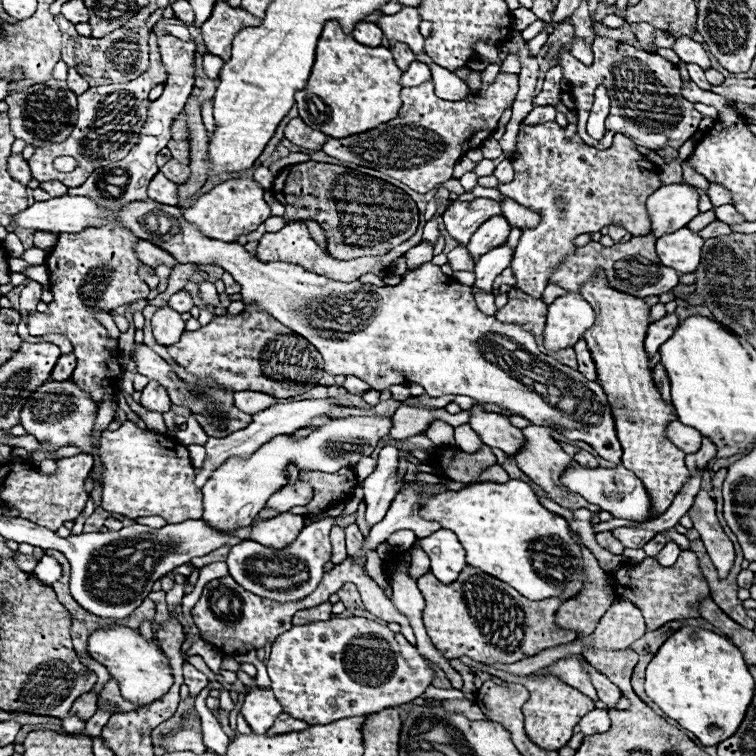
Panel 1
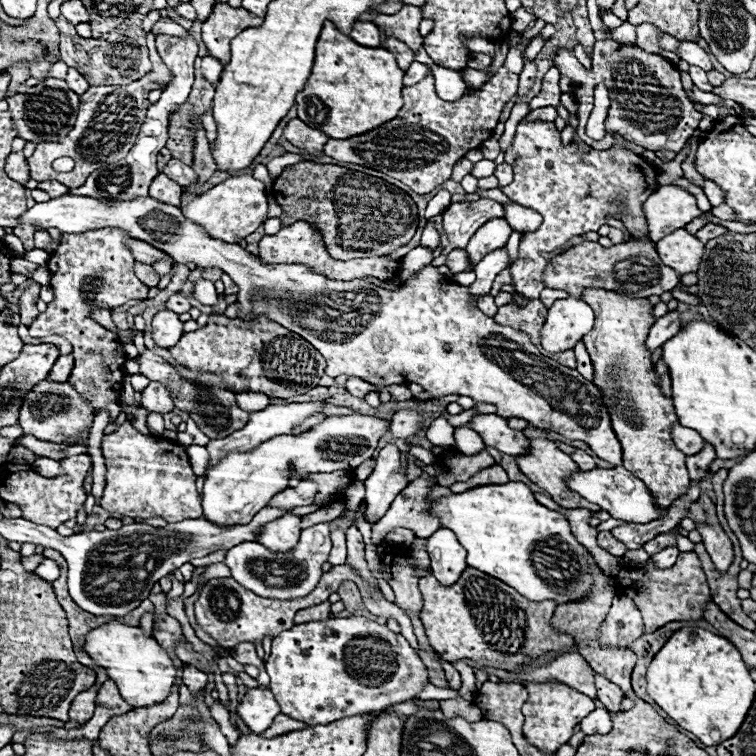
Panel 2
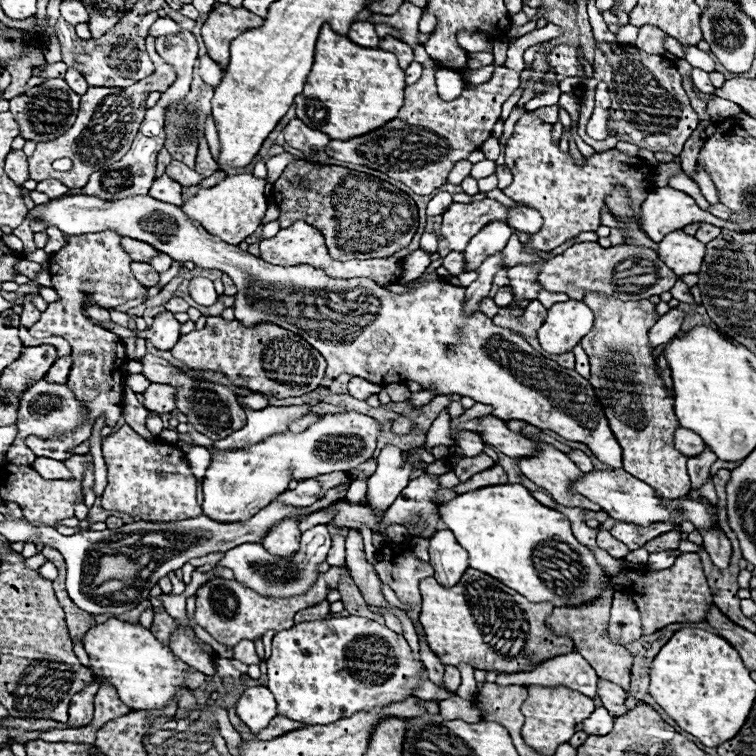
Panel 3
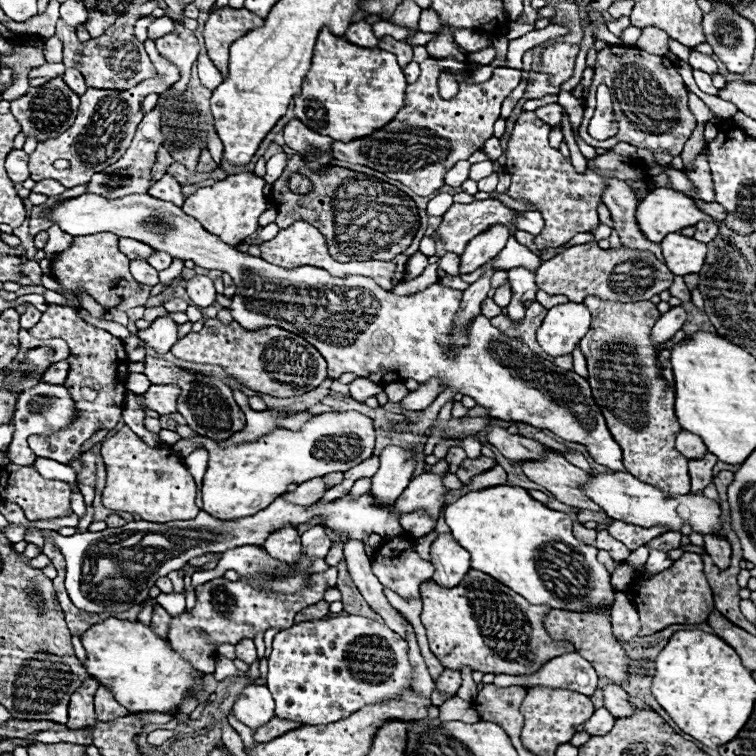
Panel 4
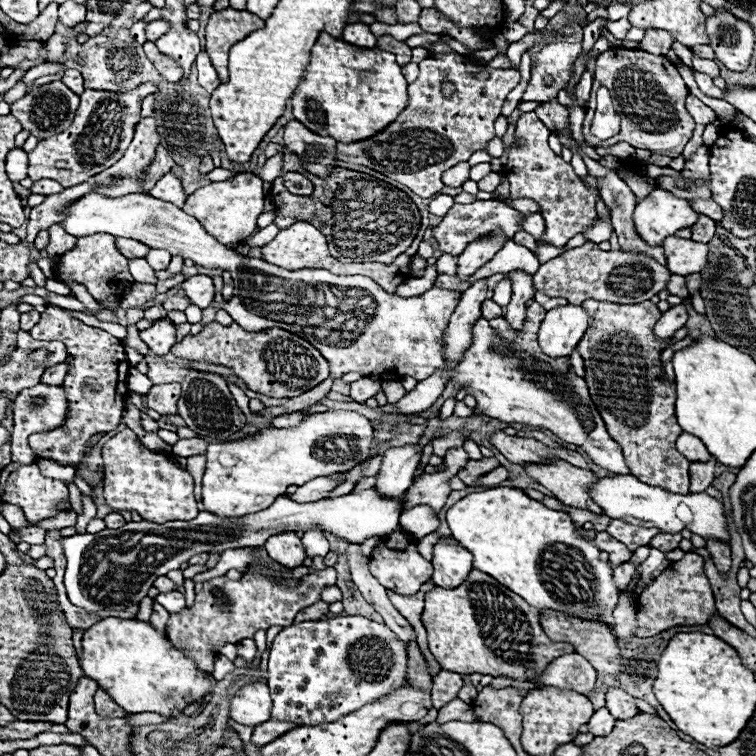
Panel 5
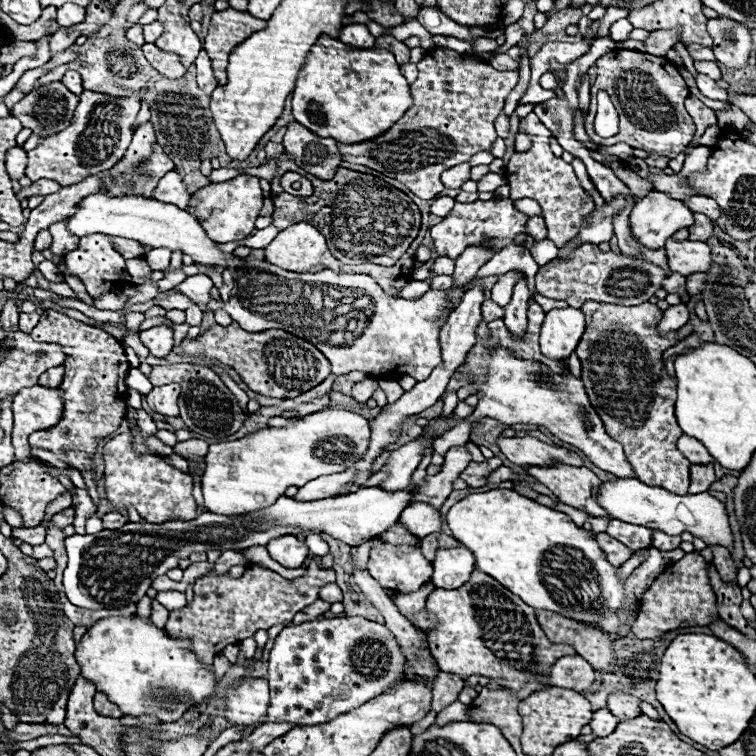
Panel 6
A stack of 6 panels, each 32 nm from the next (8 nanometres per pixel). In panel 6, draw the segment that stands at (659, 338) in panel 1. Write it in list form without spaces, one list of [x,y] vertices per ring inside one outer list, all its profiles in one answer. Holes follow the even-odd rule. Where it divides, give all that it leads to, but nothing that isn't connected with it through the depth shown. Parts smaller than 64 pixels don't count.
[[[676,304],[676,306],[670,306],[664,312],[664,316],[658,322],[656,330],[658,330],[658,334],[670,334],[670,332],[676,332],[678,328],[682,328],[686,322],[688,322],[688,308],[686,308],[686,304]]]

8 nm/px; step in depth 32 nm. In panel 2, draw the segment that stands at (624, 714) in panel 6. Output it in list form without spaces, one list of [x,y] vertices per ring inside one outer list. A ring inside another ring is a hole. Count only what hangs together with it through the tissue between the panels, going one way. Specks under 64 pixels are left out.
[[[594,674],[594,684],[598,690],[598,700],[610,710],[610,712],[620,712],[620,702],[624,698],[624,692],[612,684],[610,680],[606,680],[600,674]]]

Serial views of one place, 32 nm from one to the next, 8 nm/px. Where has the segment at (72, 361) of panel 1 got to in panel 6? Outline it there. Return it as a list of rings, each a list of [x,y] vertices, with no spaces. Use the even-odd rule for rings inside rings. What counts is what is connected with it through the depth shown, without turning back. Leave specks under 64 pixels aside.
[[[54,366],[40,376],[38,384],[50,384],[50,388],[56,388],[62,384],[62,378],[64,378],[64,366]]]

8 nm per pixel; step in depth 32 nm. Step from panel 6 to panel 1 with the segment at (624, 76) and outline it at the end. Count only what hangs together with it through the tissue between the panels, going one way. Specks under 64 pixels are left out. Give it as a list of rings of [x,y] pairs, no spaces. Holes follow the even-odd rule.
[[[596,38],[594,40],[594,62],[590,66],[576,60],[570,52],[560,52],[558,64],[564,68],[564,78],[570,82],[570,96],[576,104],[578,116],[578,134],[592,142],[586,132],[588,112],[594,102],[594,90],[602,84],[612,98],[610,116],[606,120],[606,134],[602,140],[594,144],[594,148],[608,148],[616,132],[630,136],[638,146],[646,146],[650,150],[660,148],[680,148],[694,132],[698,130],[700,120],[704,118],[694,106],[680,94],[680,72],[676,64],[654,54],[636,50],[630,44],[618,44],[612,38]]]

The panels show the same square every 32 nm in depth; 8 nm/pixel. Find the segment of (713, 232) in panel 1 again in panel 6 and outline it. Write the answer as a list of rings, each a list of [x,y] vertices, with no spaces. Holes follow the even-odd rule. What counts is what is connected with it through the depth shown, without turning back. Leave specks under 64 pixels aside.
[[[696,214],[696,224],[692,224],[688,230],[690,230],[690,240],[706,242],[712,236],[714,222],[708,216],[704,216],[704,214]]]

